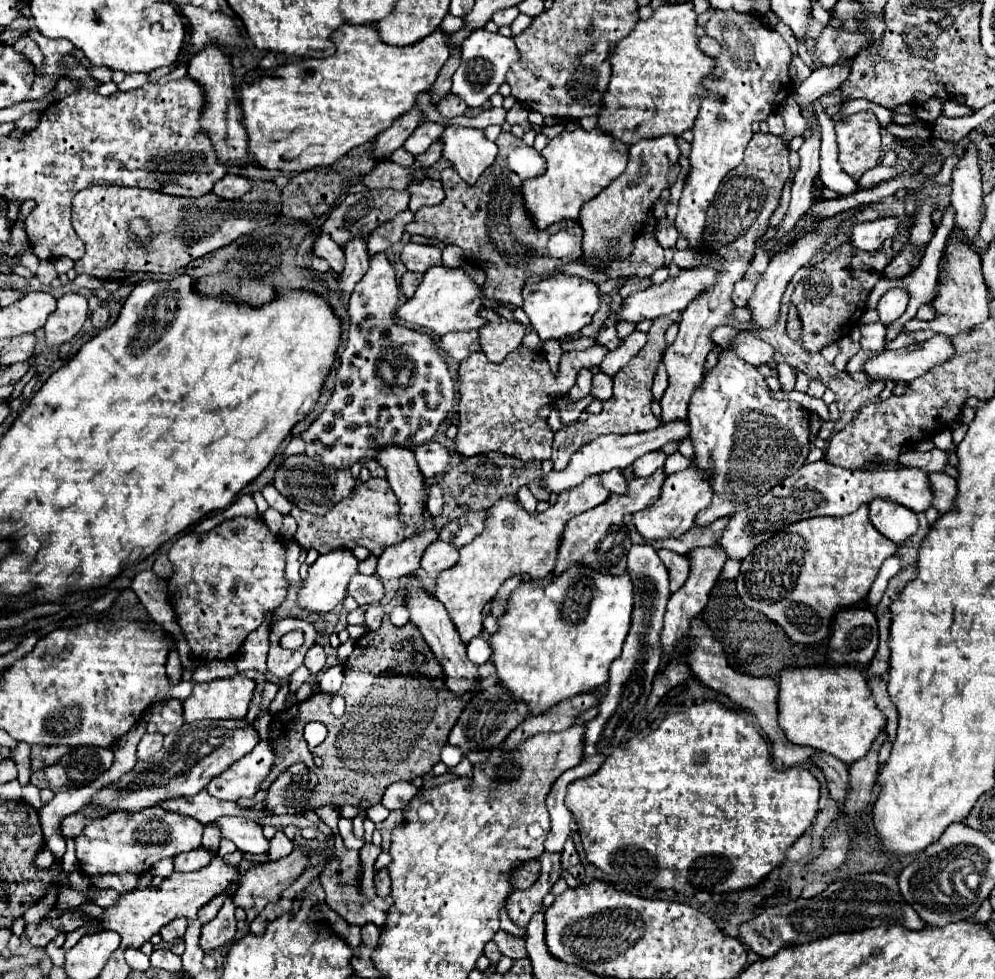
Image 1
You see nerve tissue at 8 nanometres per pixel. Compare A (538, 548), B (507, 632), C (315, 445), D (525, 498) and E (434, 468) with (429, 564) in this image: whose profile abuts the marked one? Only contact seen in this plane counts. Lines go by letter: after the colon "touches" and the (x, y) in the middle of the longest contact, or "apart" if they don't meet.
A: touches (453, 565)
B: apart
C: apart
D: apart
E: apart

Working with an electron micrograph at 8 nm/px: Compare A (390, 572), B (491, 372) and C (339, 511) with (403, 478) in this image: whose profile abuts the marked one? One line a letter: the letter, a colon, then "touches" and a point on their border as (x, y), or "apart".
A: touches (418, 532)
B: apart
C: touches (398, 504)

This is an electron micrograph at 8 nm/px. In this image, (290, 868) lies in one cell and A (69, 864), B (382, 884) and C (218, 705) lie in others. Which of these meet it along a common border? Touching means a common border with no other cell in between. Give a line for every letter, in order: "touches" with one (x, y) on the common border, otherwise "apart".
A: apart
B: apart
C: apart

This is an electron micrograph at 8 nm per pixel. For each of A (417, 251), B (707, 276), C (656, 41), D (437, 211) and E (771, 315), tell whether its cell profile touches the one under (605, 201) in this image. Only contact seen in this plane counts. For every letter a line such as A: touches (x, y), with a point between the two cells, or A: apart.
A: apart
B: apart
C: touches (653, 137)
D: touches (582, 236)
E: apart

